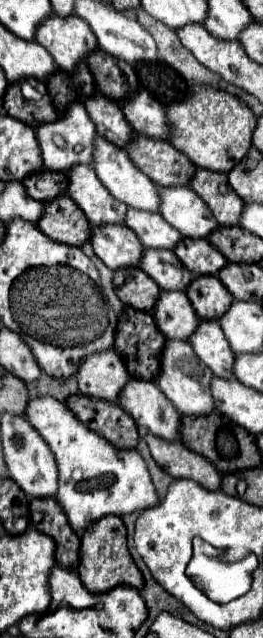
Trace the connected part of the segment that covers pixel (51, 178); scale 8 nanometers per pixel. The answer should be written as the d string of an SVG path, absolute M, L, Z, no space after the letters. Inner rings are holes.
M42 171L34 177L28 177L24 183L28 195L40 203L50 203L56 197L64 195L68 189L68 177L62 177L62 173L50 173Z

